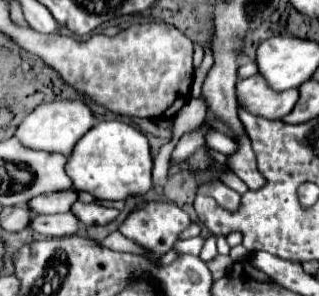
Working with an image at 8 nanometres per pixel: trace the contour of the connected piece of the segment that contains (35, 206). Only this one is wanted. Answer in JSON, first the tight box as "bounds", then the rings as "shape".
{"bounds":[28,188,78,214],"shape":[[[70,188],[70,190],[62,190],[62,192],[36,196],[34,200],[28,202],[28,206],[36,214],[58,214],[58,212],[68,212],[76,200],[78,200],[78,190]]]}

